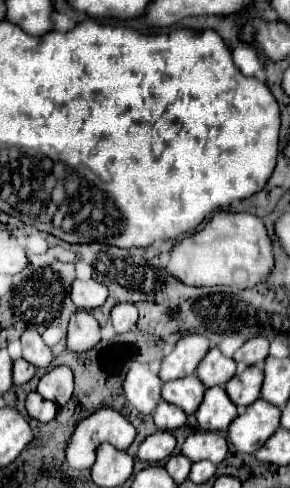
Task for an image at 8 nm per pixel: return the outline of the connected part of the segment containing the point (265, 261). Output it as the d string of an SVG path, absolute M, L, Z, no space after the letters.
M215 213L201 231L179 241L171 251L167 271L193 287L229 285L247 289L265 283L273 265L273 243L259 217L251 213Z

